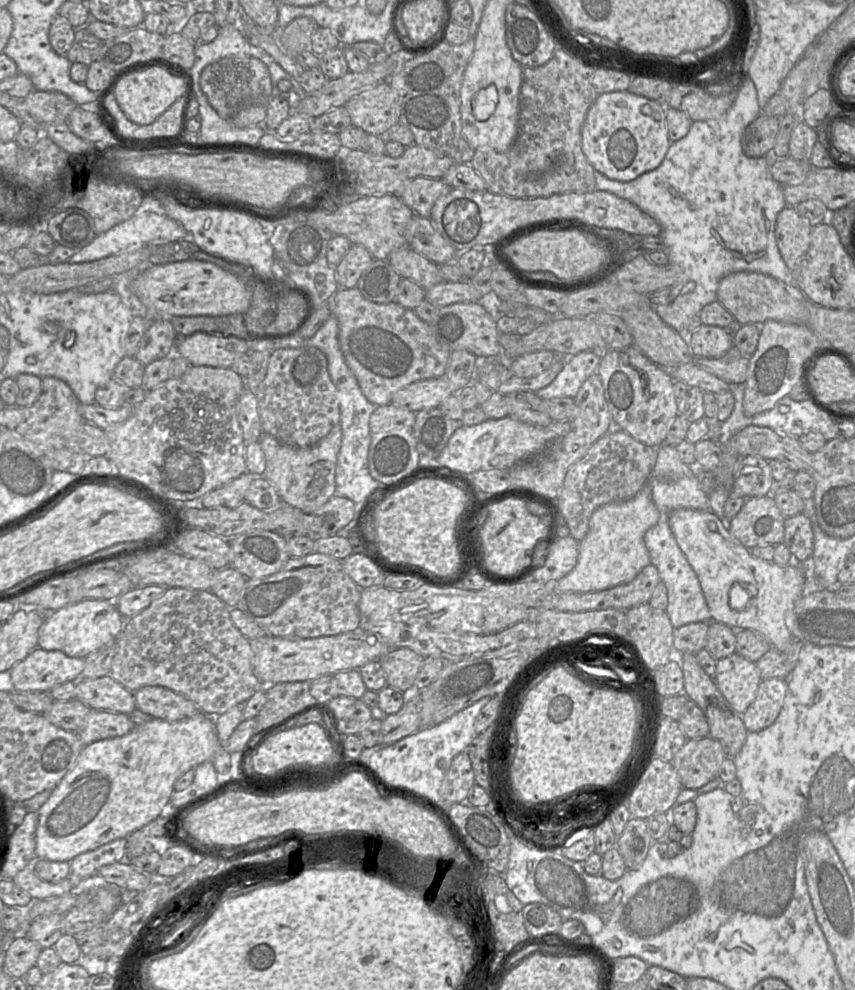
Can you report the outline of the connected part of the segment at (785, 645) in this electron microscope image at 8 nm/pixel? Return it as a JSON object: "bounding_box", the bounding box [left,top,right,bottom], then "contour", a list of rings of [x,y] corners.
{"bounding_box":[669,509,807,650],"contour":[[[676,509],[670,513],[669,525],[675,539],[695,571],[704,593],[713,621],[721,622],[735,630],[751,629],[763,635],[772,647],[788,650],[794,638],[786,625],[786,614],[807,591],[805,566],[794,561],[785,566],[761,560],[751,554],[729,531],[727,522],[709,511]]]}

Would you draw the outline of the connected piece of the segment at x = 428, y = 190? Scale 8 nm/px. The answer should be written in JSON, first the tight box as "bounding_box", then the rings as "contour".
{"bounding_box":[394,177,453,218],"contour":[[[416,177],[406,182],[401,190],[394,195],[398,195],[415,214],[430,218],[437,199],[450,189],[453,188],[449,187],[443,179]]]}

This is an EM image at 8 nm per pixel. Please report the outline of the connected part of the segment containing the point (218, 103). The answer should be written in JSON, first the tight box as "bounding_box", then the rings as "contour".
{"bounding_box":[199,57,272,120],"contour":[[[225,57],[215,61],[203,69],[199,82],[209,104],[225,120],[231,120],[244,107],[266,104],[272,97],[268,68],[263,62],[252,57]]]}

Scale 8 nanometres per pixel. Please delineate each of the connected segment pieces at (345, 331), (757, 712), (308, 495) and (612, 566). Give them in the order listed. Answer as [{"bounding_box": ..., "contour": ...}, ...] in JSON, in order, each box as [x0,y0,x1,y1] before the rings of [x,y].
[{"bounding_box":[328,287,451,407],"contour":[[[356,287],[339,288],[328,306],[338,321],[338,339],[346,364],[356,377],[364,396],[377,407],[390,404],[393,394],[411,383],[444,377],[451,351],[440,344],[429,324],[421,320],[414,310],[404,308],[395,301],[388,304],[371,302]]]},{"bounding_box":[741,679,788,732],"contour":[[[788,679],[761,680],[756,698],[741,715],[747,732],[758,732],[772,725],[778,717],[788,689]]]},{"bounding_box":[259,424,342,512],"contour":[[[341,424],[335,425],[320,442],[307,448],[286,445],[264,433],[259,442],[266,458],[263,477],[272,484],[284,504],[311,512],[335,495],[336,466],[342,444]]]},{"bounding_box":[553,484,659,593],"contour":[[[649,484],[631,499],[598,507],[590,518],[588,533],[579,541],[576,566],[566,576],[553,583],[554,589],[564,593],[585,593],[631,582],[651,563],[644,535],[658,520],[659,510],[652,499]]]}]

